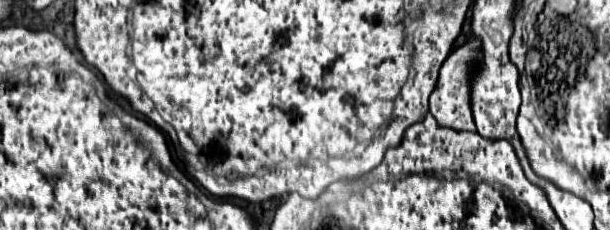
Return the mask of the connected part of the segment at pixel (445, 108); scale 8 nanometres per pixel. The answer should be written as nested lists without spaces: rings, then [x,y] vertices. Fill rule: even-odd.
[[[469,39],[465,45],[455,49],[441,67],[437,87],[429,97],[429,111],[437,119],[437,123],[443,127],[451,127],[451,129],[459,129],[459,131],[475,131],[473,115],[469,109],[469,73],[465,73],[465,69],[469,69],[469,61],[473,61],[473,57],[477,57],[477,41]]]

